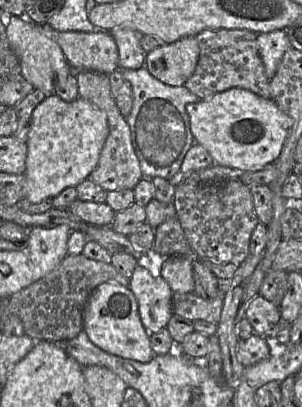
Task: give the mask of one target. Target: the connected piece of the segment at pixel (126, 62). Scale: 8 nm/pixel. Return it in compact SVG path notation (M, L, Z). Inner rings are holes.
M116 27L112 30L106 31L110 32L118 47L119 68L136 70L145 66L147 53L143 50L141 46L140 34L142 33L124 27Z

